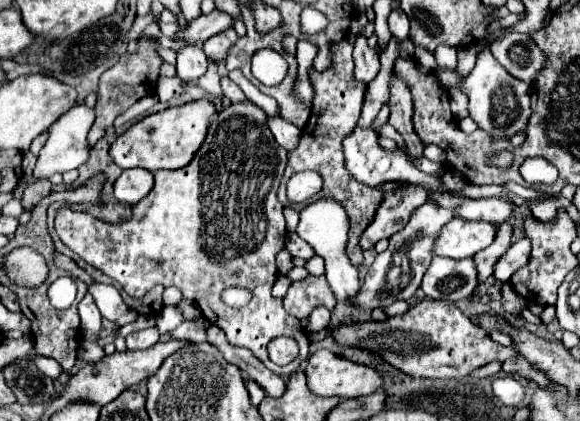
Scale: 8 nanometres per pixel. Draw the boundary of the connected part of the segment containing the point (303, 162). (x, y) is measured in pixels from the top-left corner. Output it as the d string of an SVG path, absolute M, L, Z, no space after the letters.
M346 35L340 39L340 43L332 43L332 67L326 71L314 71L310 69L310 79L316 91L316 97L312 101L312 115L308 123L302 129L302 139L300 145L288 153L288 167L284 171L280 189L278 189L278 199L282 205L288 205L286 199L286 181L290 179L292 173L296 171L306 171L306 169L316 169L324 177L324 187L318 197L332 197L336 199L348 213L350 217L350 233L348 233L348 245L346 245L346 255L354 267L360 267L364 261L362 249L360 249L360 235L364 229L372 223L376 207L382 201L382 191L368 187L364 183L358 183L344 167L344 155L342 155L342 141L348 137L356 121L360 117L362 101L364 101L364 91L366 83L360 83L358 79L352 79L354 71L354 61L352 61L352 47L354 47L354 35Z

